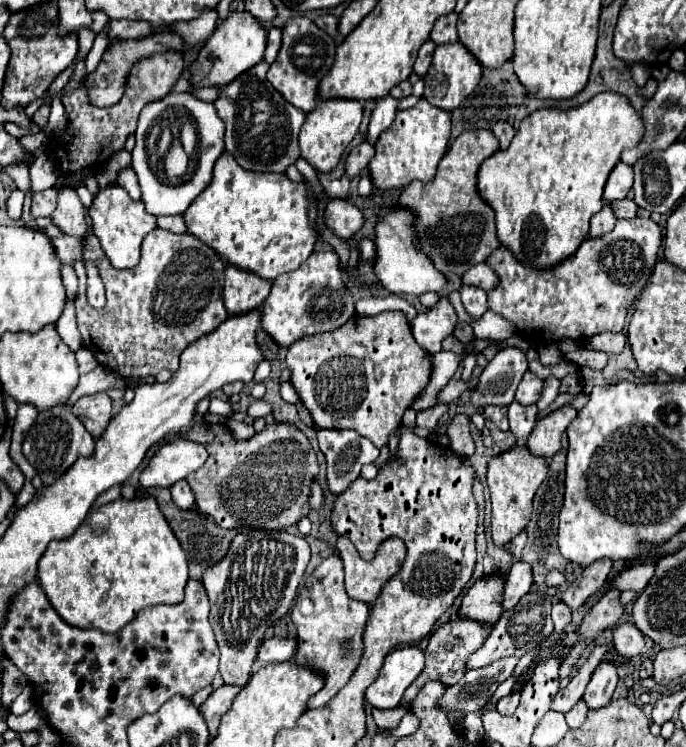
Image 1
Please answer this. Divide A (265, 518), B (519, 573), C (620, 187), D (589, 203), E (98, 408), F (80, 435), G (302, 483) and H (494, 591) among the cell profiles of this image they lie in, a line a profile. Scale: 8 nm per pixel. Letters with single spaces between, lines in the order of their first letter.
A G
B
C
D
E
F
H

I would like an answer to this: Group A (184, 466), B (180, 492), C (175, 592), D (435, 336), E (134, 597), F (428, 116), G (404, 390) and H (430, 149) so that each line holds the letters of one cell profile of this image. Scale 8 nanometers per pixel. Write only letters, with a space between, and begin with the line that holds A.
A
B
C E
D
F H
G

